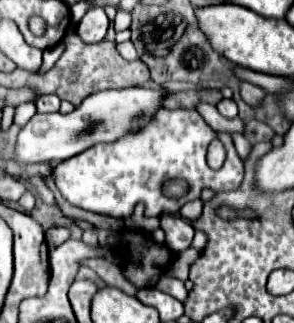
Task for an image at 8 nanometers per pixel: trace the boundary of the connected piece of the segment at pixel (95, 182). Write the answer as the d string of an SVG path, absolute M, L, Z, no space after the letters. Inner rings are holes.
M160 109L152 117L148 127L144 127L136 135L126 135L124 139L118 139L116 143L100 143L100 145L90 147L88 151L84 151L80 155L74 155L68 161L62 161L60 165L54 167L52 181L54 181L56 189L60 191L60 195L70 205L86 209L86 211L110 215L110 217L116 217L116 219L126 219L126 217L132 217L134 207L138 203L142 203L144 205L144 215L148 215L148 217L158 217L158 215L164 215L164 213L176 215L186 201L198 199L200 191L204 187L210 187L212 191L230 191L230 189L236 189L242 181L244 165L242 165L242 159L238 157L238 153L234 149L234 143L232 143L232 137L228 133L222 133L222 143L226 147L226 161L224 161L222 169L212 171L208 167L206 151L208 151L208 145L214 137L216 137L216 131L206 125L206 121L202 119L202 115L198 111L192 111L192 109ZM166 179L184 179L184 181L188 181L190 183L188 193L180 199L164 197L160 187Z

